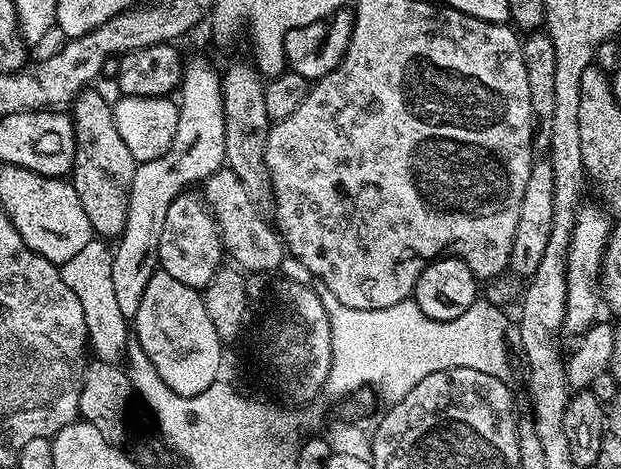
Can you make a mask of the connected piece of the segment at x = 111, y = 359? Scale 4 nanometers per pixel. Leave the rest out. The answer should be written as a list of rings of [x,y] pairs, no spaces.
[[[93,239],[73,255],[63,266],[61,272],[65,279],[65,287],[77,295],[81,302],[81,311],[85,311],[85,327],[90,350],[98,360],[107,365],[119,365],[127,352],[129,336],[129,318],[121,315],[121,306],[117,304],[113,292],[112,250],[107,249],[108,242],[103,239]]]

